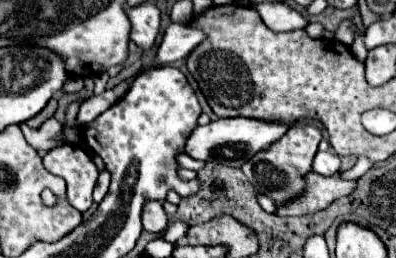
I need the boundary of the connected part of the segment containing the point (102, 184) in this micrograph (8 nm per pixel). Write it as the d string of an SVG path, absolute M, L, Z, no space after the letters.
M104 170L104 172L100 172L100 178L98 178L96 188L94 188L94 202L96 202L96 204L102 202L102 198L104 198L106 192L108 192L108 186L110 186L110 172Z

